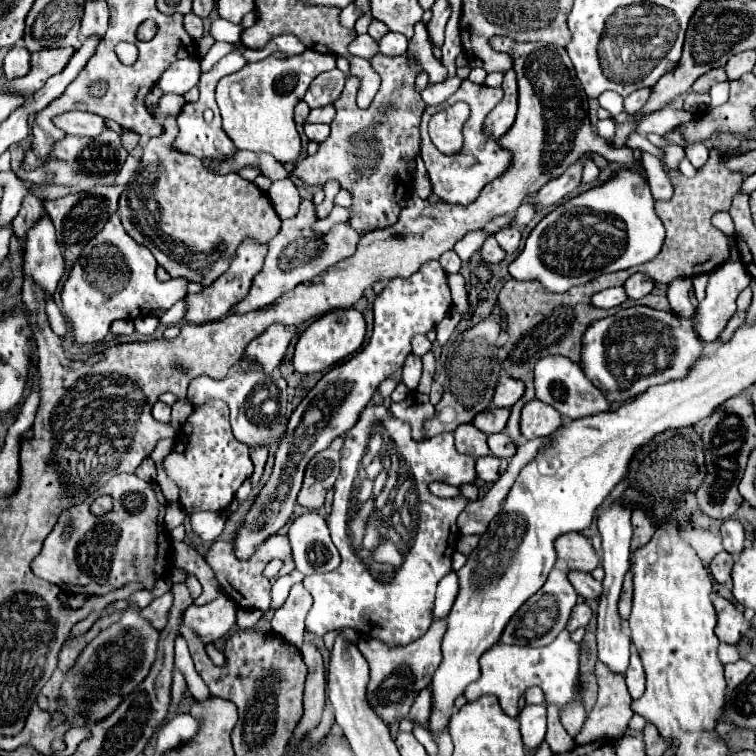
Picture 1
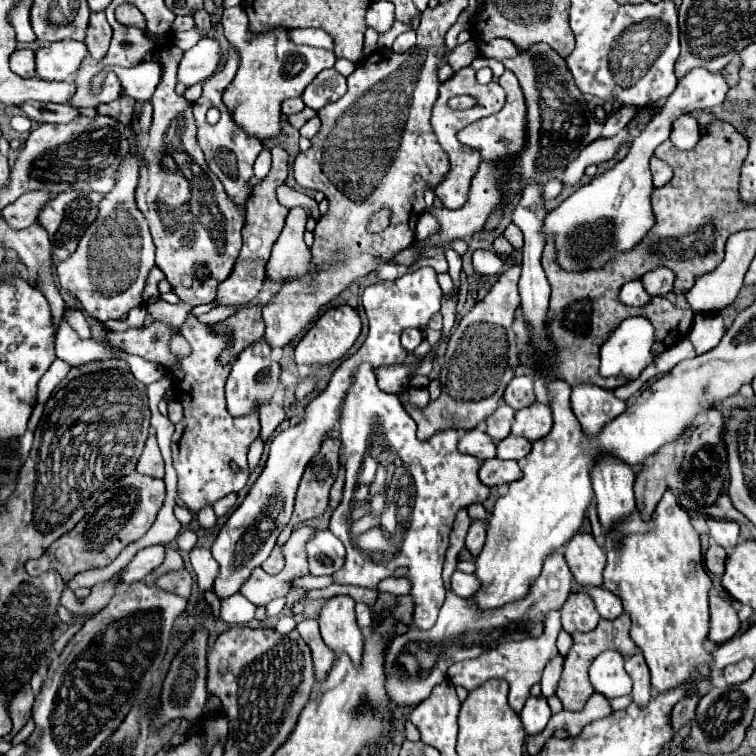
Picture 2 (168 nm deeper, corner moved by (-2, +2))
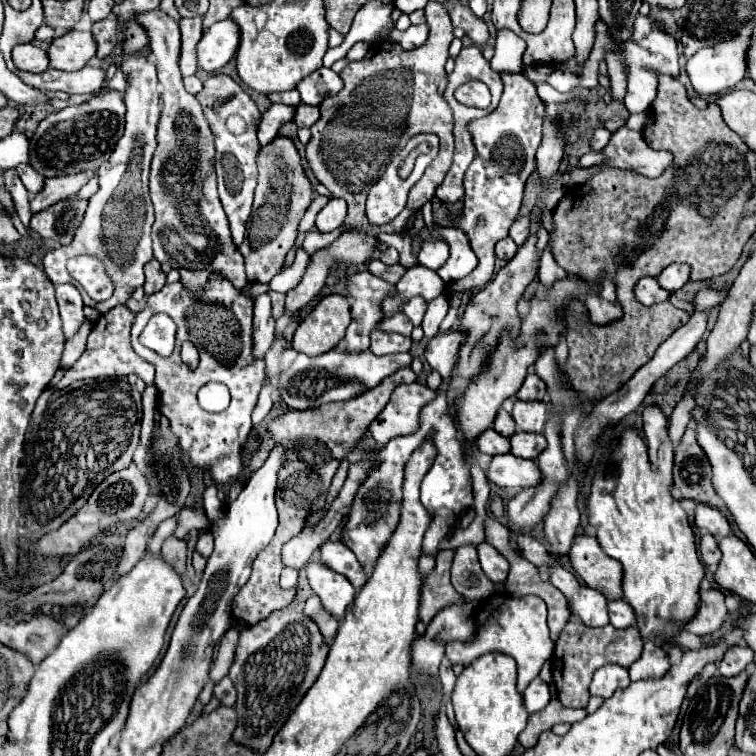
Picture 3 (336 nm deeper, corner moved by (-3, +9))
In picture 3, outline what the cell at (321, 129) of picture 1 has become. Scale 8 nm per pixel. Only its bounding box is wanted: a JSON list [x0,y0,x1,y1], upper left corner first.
[295,104,319,128]

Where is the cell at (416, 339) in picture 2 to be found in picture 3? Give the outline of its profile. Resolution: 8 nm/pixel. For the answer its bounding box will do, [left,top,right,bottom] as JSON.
[381,314,413,338]

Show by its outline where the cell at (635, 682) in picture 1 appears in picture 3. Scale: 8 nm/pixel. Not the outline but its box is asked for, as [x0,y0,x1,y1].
[629,642,669,680]

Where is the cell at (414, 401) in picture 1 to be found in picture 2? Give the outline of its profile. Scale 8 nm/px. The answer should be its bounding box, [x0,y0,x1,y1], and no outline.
[402,387,430,407]

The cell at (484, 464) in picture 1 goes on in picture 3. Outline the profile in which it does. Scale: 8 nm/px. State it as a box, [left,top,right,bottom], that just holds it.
[487,454,539,488]

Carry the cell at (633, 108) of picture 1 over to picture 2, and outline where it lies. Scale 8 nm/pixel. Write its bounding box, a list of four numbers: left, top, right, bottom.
[600,105,636,139]

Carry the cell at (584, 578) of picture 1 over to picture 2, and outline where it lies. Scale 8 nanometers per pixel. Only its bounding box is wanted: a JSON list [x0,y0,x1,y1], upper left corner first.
[588,587,624,619]

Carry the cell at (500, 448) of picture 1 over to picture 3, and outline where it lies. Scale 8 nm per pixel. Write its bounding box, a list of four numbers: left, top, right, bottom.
[511,432,547,458]

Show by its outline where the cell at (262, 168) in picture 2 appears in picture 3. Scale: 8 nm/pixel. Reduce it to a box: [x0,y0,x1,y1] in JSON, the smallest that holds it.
[257,104,297,146]

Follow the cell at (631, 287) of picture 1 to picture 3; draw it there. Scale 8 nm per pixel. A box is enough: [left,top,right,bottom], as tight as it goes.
[655,264,691,292]

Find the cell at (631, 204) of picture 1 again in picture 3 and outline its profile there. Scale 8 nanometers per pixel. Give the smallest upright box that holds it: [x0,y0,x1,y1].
[687,24,751,96]

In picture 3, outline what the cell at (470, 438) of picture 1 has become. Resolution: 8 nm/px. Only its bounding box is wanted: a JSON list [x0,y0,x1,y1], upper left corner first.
[475,428,509,456]

